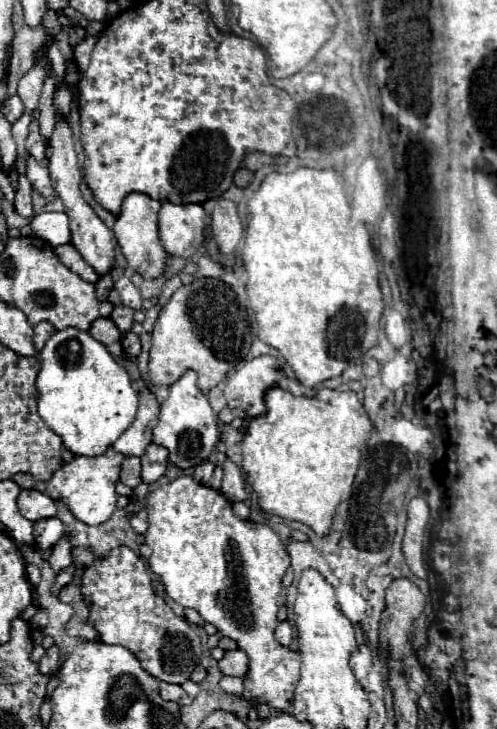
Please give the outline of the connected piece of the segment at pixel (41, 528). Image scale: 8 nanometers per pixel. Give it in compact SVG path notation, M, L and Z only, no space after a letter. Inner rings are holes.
M45 518L45 520L39 520L33 524L33 534L35 534L35 544L39 546L39 550L47 550L47 548L53 548L59 538L63 536L65 528L63 528L63 522L59 518Z

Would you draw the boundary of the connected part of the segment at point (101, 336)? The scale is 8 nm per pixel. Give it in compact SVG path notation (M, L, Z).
M97 318L91 328L89 328L89 334L99 340L101 344L107 346L107 350L113 354L113 356L119 356L123 352L121 348L121 332L117 330L117 326L109 320L109 318Z

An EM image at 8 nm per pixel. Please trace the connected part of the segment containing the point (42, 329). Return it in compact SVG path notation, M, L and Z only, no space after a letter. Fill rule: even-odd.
M39 322L33 330L35 330L33 342L35 342L35 348L37 348L37 350L41 350L41 348L45 346L45 342L49 340L49 336L57 332L57 330L55 330L55 326L51 326L49 322Z

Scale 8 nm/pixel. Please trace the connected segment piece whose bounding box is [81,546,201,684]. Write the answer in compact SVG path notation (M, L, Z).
M119 546L107 556L95 558L95 562L83 572L81 592L89 608L89 622L97 628L101 640L131 650L141 666L155 678L183 684L199 664L201 640L197 632L153 592L143 560L127 546Z

